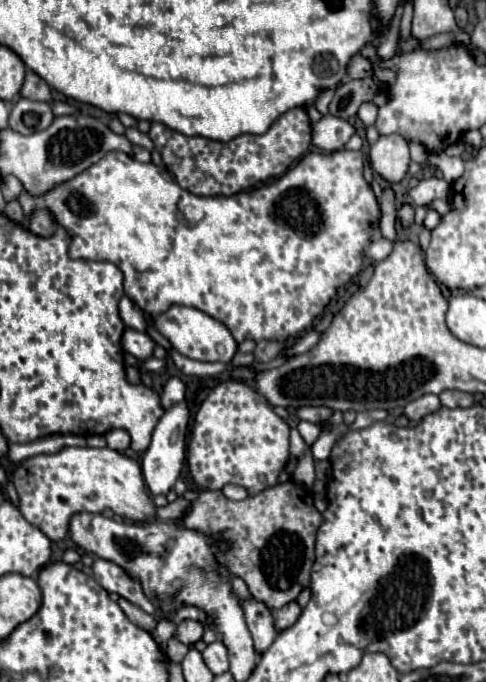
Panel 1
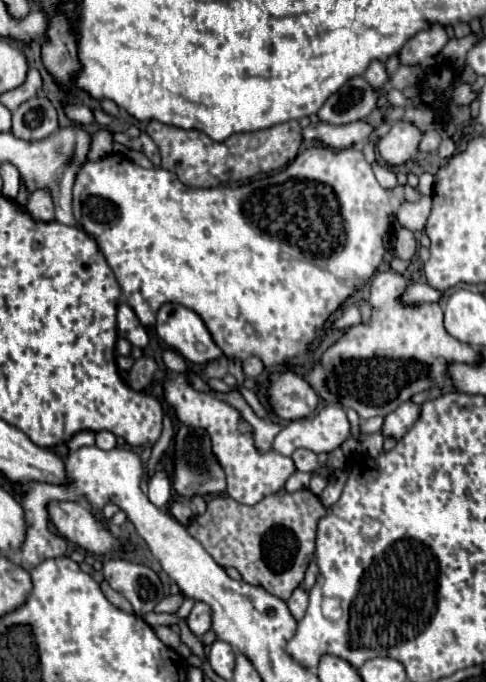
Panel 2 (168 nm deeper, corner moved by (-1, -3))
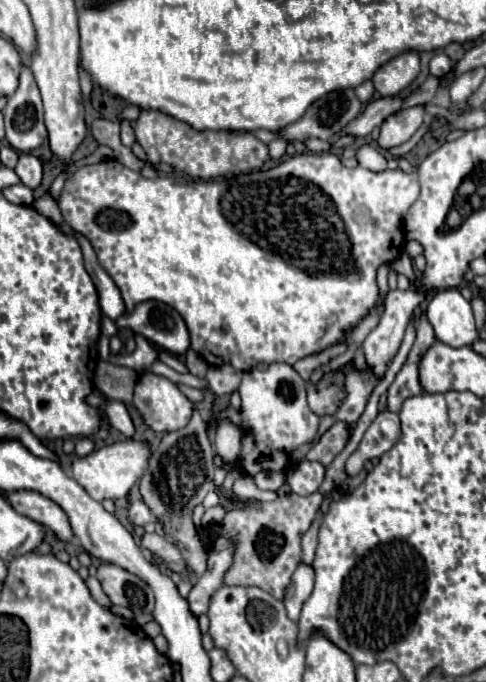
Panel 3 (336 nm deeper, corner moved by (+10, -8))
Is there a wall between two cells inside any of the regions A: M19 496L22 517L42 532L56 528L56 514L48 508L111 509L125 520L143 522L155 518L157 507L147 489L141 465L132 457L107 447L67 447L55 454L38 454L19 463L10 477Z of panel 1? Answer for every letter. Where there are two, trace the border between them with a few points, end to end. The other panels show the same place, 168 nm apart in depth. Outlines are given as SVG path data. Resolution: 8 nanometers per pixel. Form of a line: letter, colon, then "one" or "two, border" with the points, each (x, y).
A: one

